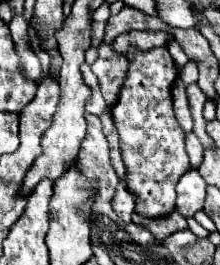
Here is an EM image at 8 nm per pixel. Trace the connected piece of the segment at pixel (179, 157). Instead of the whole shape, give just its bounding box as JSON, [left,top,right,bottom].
[110,47,190,219]

